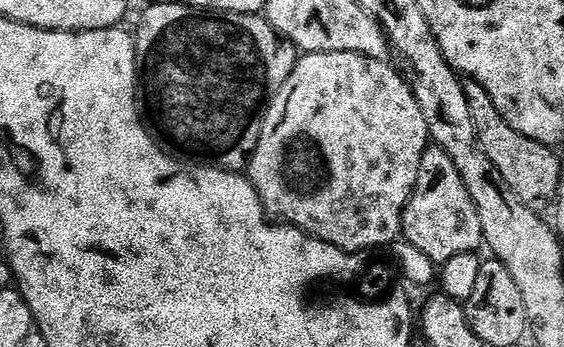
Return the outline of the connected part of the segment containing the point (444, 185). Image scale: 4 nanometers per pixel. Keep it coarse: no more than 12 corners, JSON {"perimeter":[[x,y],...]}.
{"perimeter":[[431,144],[401,236],[435,263],[483,248],[456,163]]}

